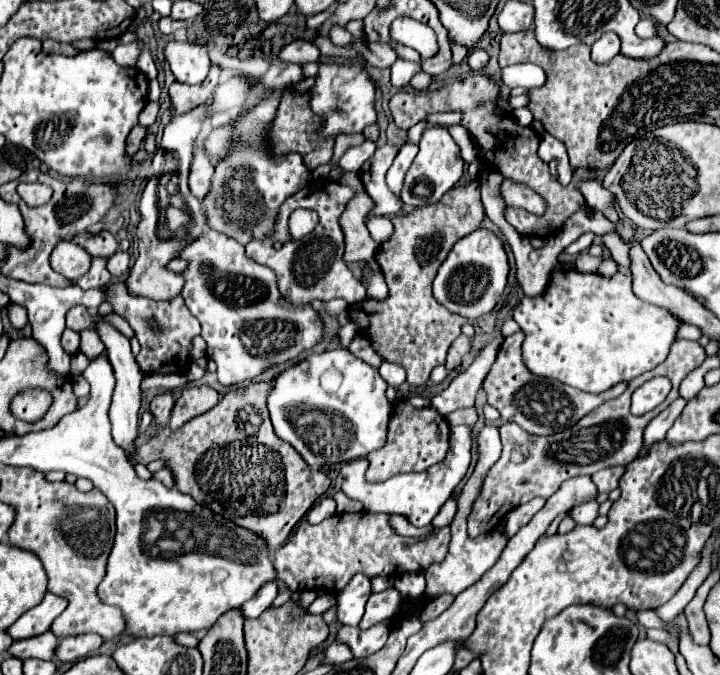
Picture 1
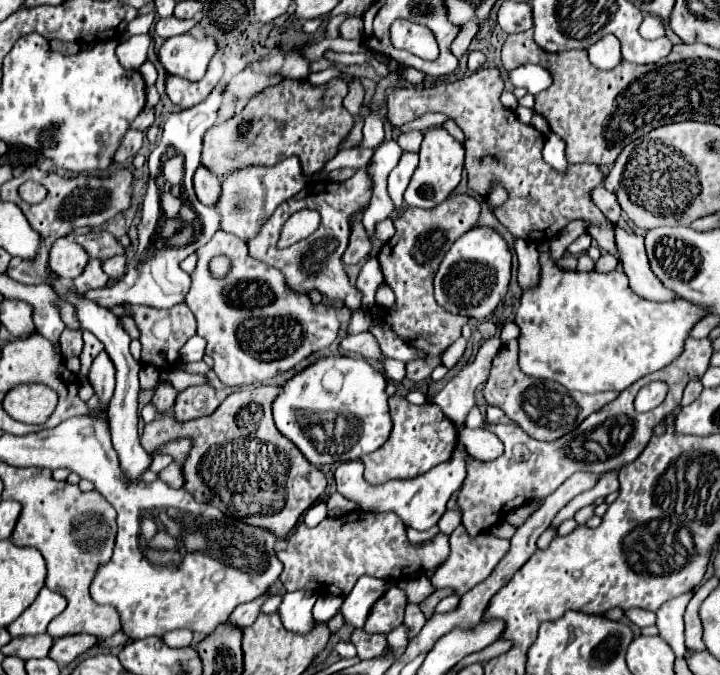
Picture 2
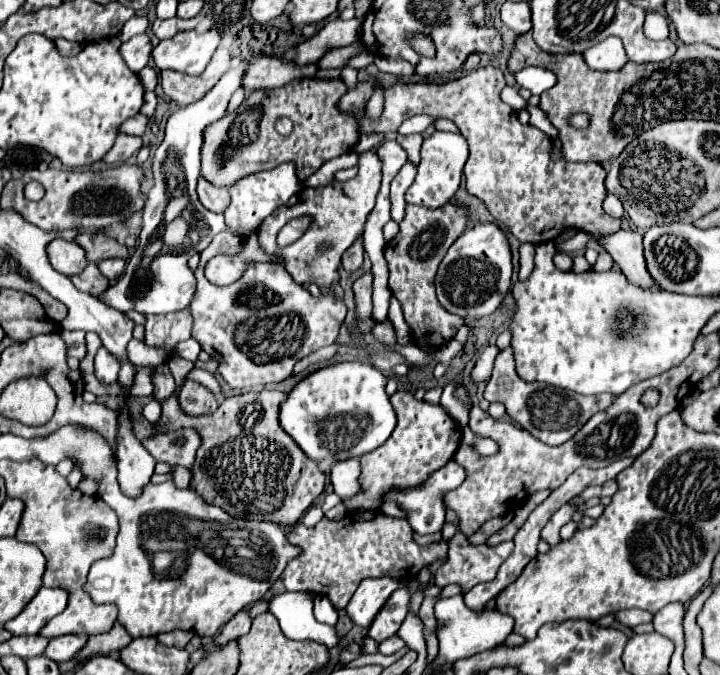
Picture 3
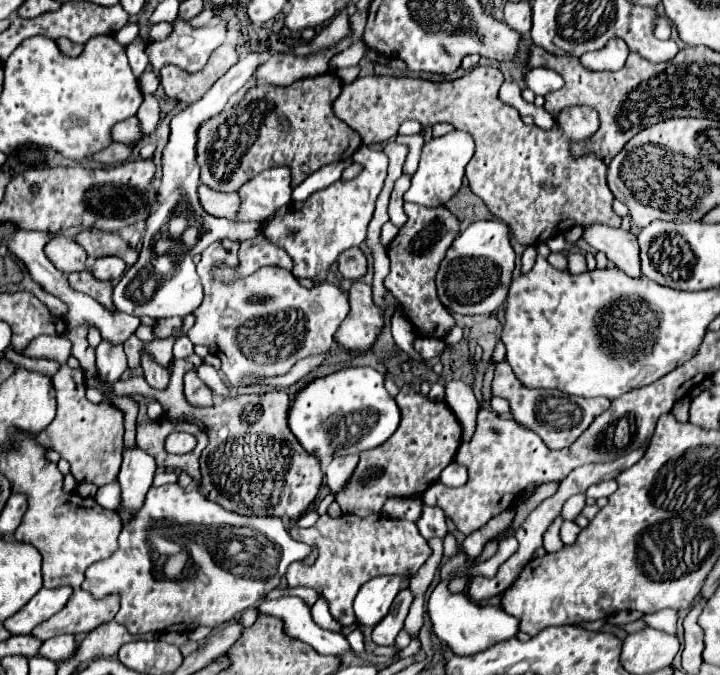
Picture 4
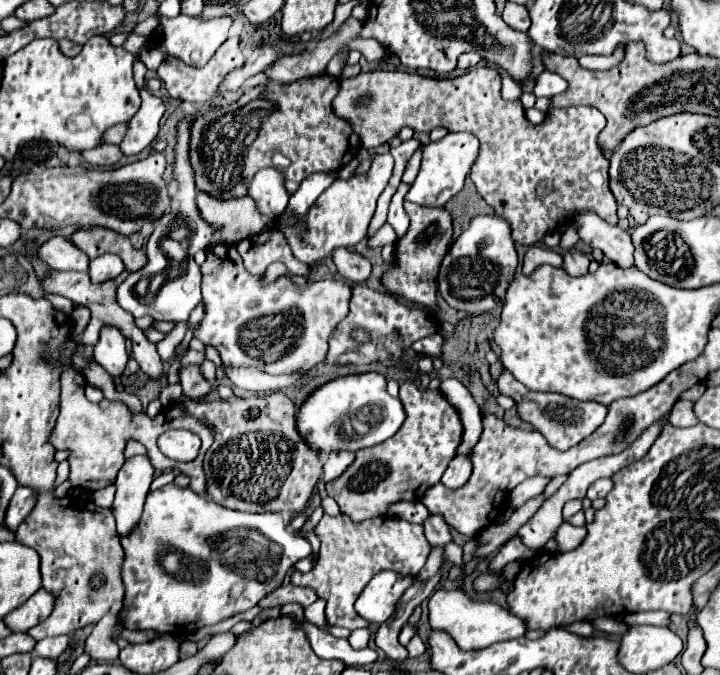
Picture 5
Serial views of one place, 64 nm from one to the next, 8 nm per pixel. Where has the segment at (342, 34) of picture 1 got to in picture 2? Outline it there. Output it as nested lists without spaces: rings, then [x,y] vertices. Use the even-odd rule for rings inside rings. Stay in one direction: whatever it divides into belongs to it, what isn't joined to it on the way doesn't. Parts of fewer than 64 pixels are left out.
[[[341,14],[338,16],[333,17],[327,27],[326,27],[326,38],[338,38],[339,32],[338,28],[339,25],[349,16],[347,14]]]

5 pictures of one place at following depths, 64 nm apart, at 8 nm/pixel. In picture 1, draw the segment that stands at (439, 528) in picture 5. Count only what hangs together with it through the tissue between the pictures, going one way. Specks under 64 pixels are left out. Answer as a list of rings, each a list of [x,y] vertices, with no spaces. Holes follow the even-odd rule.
[[[456,426],[456,428],[452,428],[448,456],[440,464],[436,464],[424,472],[418,472],[418,474],[400,474],[386,482],[370,484],[370,482],[366,482],[365,478],[369,465],[368,460],[352,460],[352,462],[342,464],[340,474],[344,480],[342,480],[340,490],[352,500],[360,500],[364,504],[366,512],[400,514],[406,520],[410,520],[410,524],[414,524],[414,526],[428,526],[434,520],[436,512],[440,512],[444,502],[452,496],[456,486],[466,476],[468,466],[470,466],[470,450],[472,450],[472,430],[468,426]]]

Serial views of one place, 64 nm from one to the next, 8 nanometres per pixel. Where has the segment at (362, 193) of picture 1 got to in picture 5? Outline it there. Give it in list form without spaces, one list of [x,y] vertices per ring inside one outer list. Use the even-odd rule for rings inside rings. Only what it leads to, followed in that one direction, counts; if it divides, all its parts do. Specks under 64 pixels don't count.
[[[336,248],[336,252],[332,256],[334,256],[334,264],[336,264],[340,276],[344,276],[350,282],[358,282],[358,284],[368,280],[372,266],[364,256],[348,252],[346,248]]]

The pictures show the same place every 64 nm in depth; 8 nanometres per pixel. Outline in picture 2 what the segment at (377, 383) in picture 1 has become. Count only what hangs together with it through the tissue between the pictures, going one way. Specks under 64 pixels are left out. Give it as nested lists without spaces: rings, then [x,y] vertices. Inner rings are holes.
[[[328,356],[328,358],[316,360],[304,372],[296,374],[292,380],[284,384],[284,390],[274,400],[272,410],[274,410],[276,428],[288,440],[292,440],[298,446],[298,450],[308,458],[308,462],[312,462],[314,466],[360,460],[362,456],[378,450],[388,440],[390,430],[392,430],[386,378],[362,358]]]

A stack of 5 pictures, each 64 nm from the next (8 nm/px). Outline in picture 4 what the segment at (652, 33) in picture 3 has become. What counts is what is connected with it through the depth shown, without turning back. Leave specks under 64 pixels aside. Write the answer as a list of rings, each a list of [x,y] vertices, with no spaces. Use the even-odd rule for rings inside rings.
[[[659,16],[655,20],[654,32],[658,39],[667,40],[671,35],[671,23],[665,16]]]

